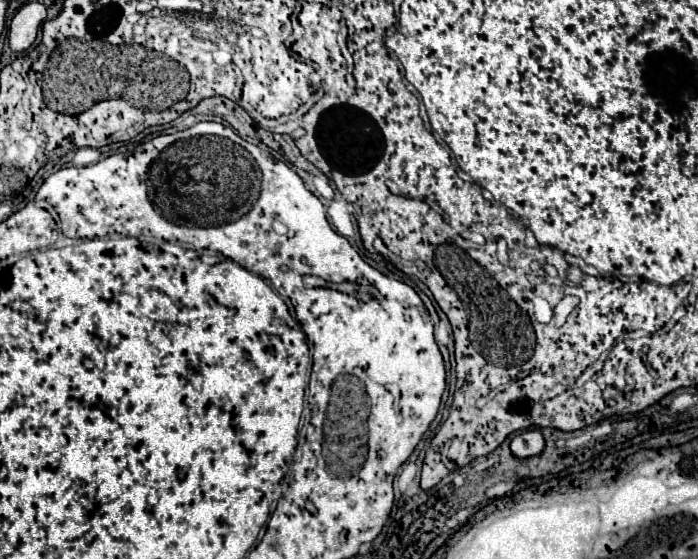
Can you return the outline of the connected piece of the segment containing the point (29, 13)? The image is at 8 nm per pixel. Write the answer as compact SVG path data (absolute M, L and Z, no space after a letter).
M32 1L24 5L12 19L8 39L10 39L10 49L12 51L26 51L34 41L36 35L46 21L46 7L40 5L38 1Z

